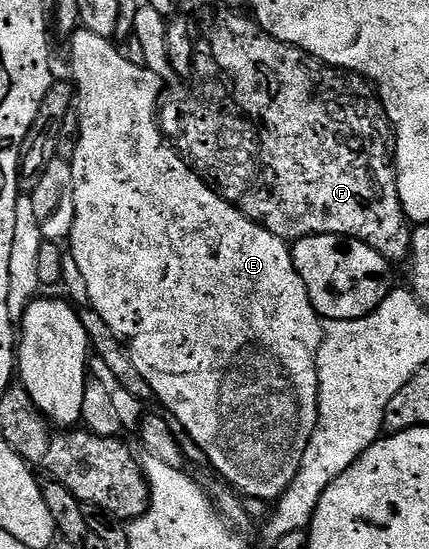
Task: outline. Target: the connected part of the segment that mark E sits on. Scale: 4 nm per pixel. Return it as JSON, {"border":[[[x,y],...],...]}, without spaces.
{"border":[[[78,29],[74,34],[70,35],[71,42],[71,75],[70,81],[73,83],[74,93],[77,95],[77,114],[79,110],[79,134],[75,138],[75,154],[69,159],[71,164],[71,175],[73,176],[73,208],[75,215],[73,216],[73,224],[71,228],[71,236],[69,239],[69,253],[77,262],[78,271],[85,280],[85,288],[88,289],[88,303],[90,309],[97,312],[97,316],[101,316],[101,320],[105,320],[105,324],[114,332],[115,337],[120,339],[127,351],[131,355],[131,363],[133,368],[137,368],[137,372],[145,380],[145,384],[149,384],[154,401],[159,401],[173,417],[179,421],[179,426],[195,441],[195,446],[201,453],[207,457],[207,462],[220,474],[222,481],[226,483],[230,489],[238,492],[244,499],[249,498],[271,498],[278,499],[279,495],[286,489],[288,483],[291,482],[292,471],[298,467],[299,460],[302,458],[305,448],[309,444],[309,440],[315,431],[315,424],[319,419],[319,381],[317,380],[315,357],[319,351],[319,344],[323,339],[323,327],[319,313],[313,308],[313,304],[309,300],[309,294],[305,288],[305,284],[301,280],[295,265],[291,260],[291,252],[288,243],[284,239],[278,238],[273,232],[268,230],[255,230],[255,222],[249,220],[243,214],[235,214],[235,210],[231,210],[231,206],[223,206],[220,198],[215,198],[215,194],[207,194],[207,190],[203,190],[203,186],[199,186],[199,182],[195,182],[195,178],[191,178],[191,174],[187,174],[187,170],[183,170],[183,164],[175,162],[175,154],[167,154],[167,150],[163,150],[163,146],[159,146],[159,134],[155,134],[155,126],[151,126],[151,102],[161,102],[161,99],[155,95],[155,82],[158,76],[146,66],[138,61],[130,62],[117,47],[111,38],[102,38],[97,36],[97,32],[89,32],[85,29]]]}

